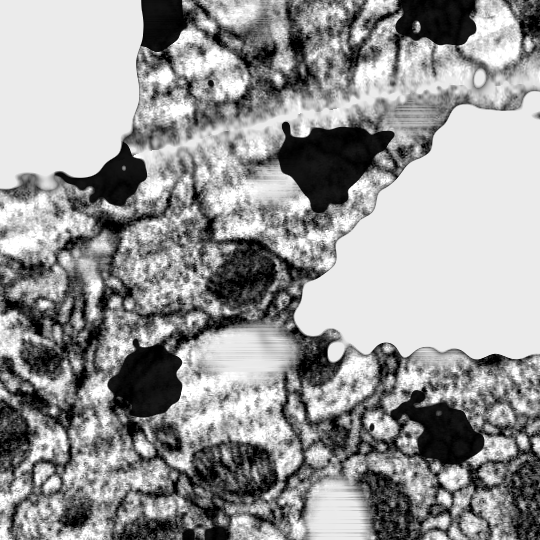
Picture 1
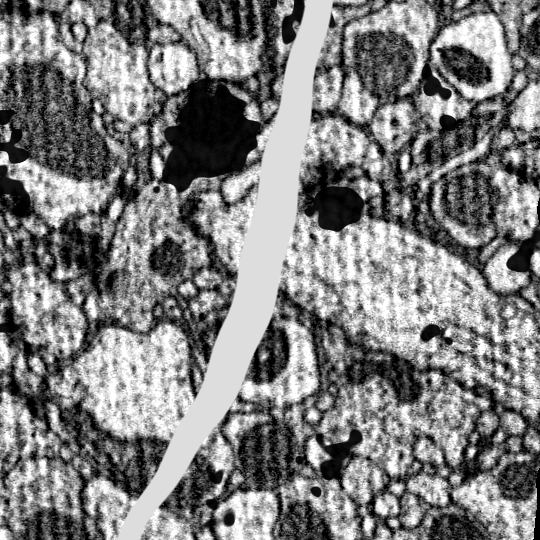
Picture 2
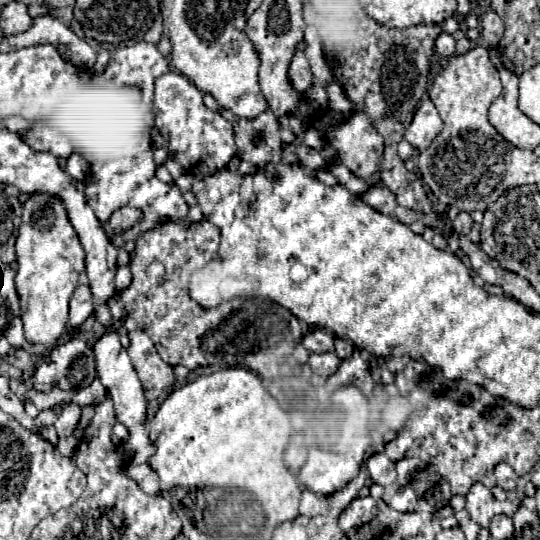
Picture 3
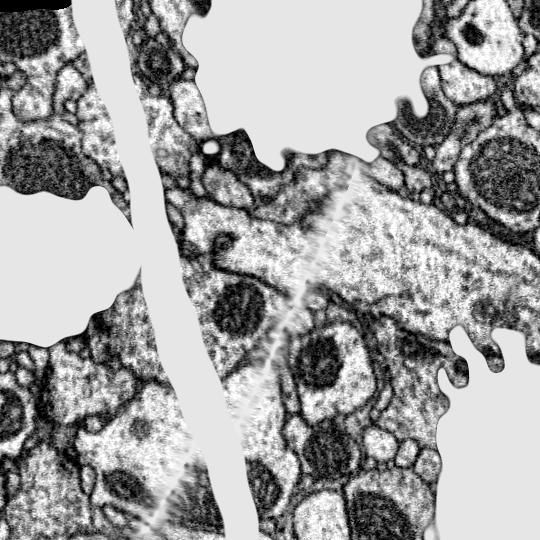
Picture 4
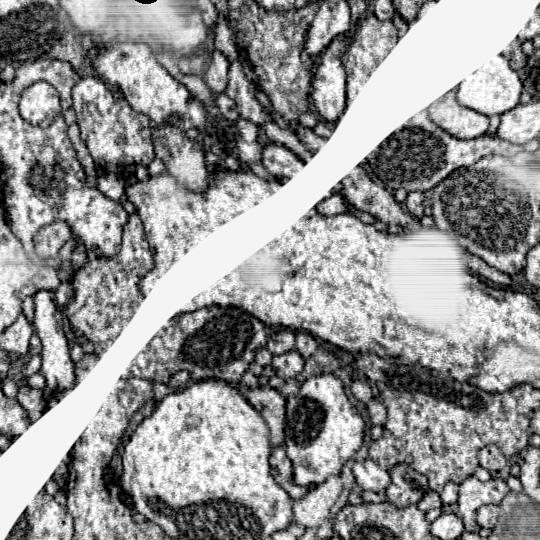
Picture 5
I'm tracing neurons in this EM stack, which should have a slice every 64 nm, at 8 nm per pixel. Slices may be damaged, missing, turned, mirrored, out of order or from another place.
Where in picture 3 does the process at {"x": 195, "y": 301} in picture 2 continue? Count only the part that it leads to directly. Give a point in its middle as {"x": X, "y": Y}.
{"x": 325, "y": 365}

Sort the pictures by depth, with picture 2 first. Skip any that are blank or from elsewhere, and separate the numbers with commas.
2, 4, 1, 5, 3

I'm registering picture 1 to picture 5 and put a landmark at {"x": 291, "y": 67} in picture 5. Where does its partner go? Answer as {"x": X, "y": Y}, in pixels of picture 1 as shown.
{"x": 338, "y": 44}

